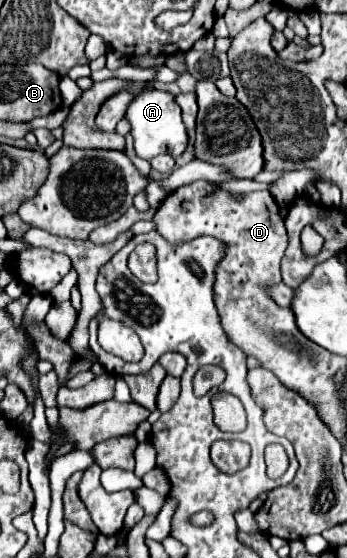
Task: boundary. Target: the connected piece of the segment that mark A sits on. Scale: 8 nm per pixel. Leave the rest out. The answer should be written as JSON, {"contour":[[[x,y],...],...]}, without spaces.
{"contour":[[[142,90],[134,96],[130,106],[126,108],[124,118],[130,122],[130,134],[134,138],[134,150],[140,158],[150,160],[158,154],[172,154],[174,158],[180,156],[186,148],[188,134],[182,124],[180,108],[174,102],[174,96],[170,92],[162,90]]]}

